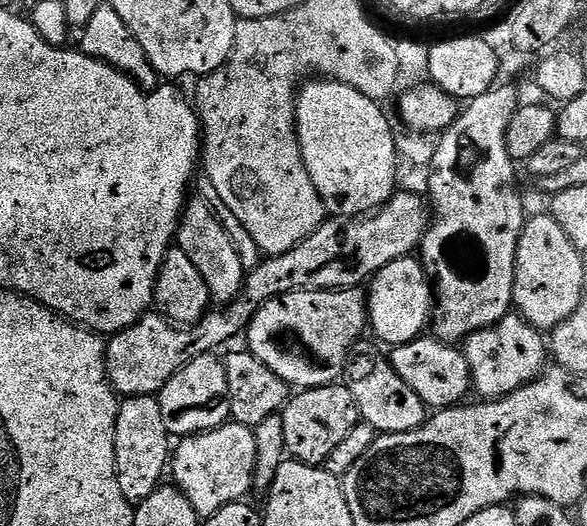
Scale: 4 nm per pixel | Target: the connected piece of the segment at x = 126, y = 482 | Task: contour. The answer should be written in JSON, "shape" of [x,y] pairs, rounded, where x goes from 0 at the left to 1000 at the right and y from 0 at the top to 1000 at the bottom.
{"shape":[[[266,753],[216,755],[204,764],[199,779],[199,810],[196,812],[196,880],[203,903],[203,926],[220,954],[249,952],[266,930],[274,928],[278,920],[274,905],[279,899],[283,905],[291,884],[291,833],[278,804],[274,766]]]}

